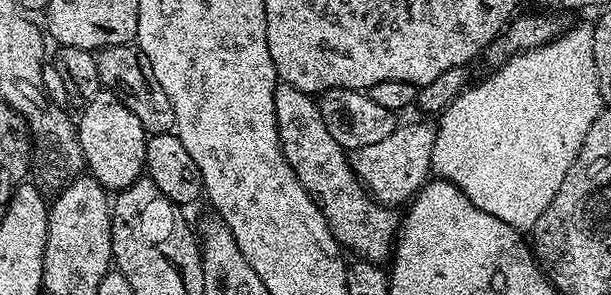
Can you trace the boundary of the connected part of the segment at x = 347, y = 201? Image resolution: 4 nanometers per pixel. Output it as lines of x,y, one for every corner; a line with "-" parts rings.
278,83
275,90
275,122
279,142
287,162
295,170
295,178
307,190
325,215
329,229
342,249
349,248
354,257
374,262
390,259
391,249
399,231
399,216
392,207
378,204
353,172
346,149
331,138
323,122
320,103
310,93
290,84

